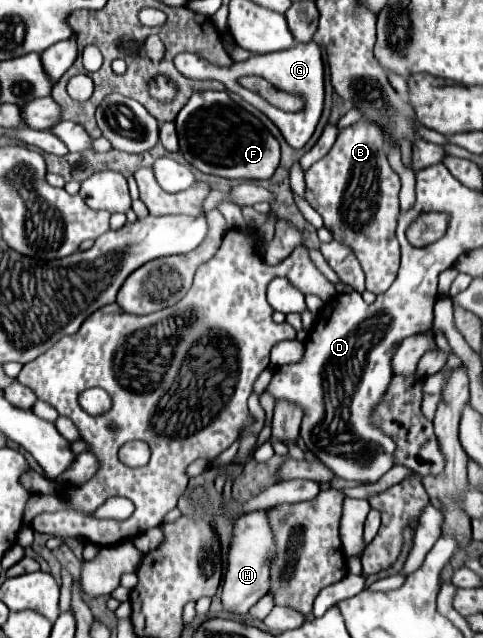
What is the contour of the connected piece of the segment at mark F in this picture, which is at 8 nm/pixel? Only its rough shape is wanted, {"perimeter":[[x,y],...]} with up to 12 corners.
{"perimeter":[[195,93],[175,119],[201,173],[269,179],[279,143],[227,93]]}

